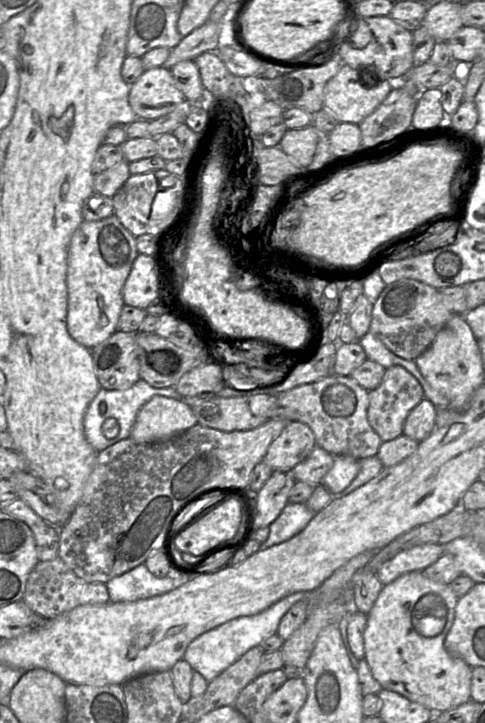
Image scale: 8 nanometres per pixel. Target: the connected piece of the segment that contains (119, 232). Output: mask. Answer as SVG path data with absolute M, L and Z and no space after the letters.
M114 214L98 221L83 221L73 233L68 248L66 277L67 329L80 345L92 349L118 330L118 321L125 305L122 289L138 254L136 237Z

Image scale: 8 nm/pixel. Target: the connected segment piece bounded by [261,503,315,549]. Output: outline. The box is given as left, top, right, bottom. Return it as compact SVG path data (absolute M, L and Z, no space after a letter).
M287 503L278 518L269 525L270 533L261 549L285 542L300 533L315 513L304 503Z

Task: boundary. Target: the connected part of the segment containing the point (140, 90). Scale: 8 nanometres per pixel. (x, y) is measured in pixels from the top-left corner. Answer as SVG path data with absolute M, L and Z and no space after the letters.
M157 67L145 70L143 74L130 86L129 104L140 119L155 120L173 111L185 100L184 94L176 87L170 69Z

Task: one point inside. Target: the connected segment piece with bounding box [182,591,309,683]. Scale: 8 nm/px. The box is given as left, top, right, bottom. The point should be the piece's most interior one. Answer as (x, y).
(212, 652)

